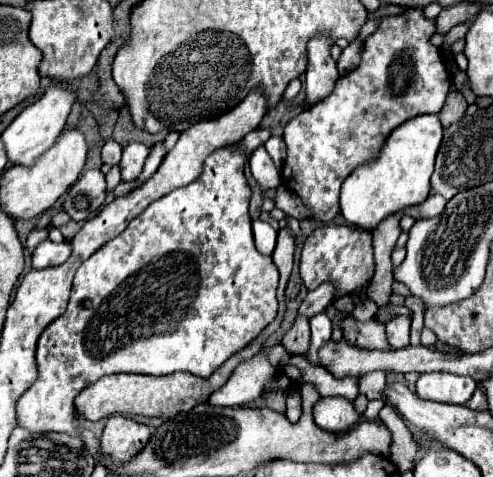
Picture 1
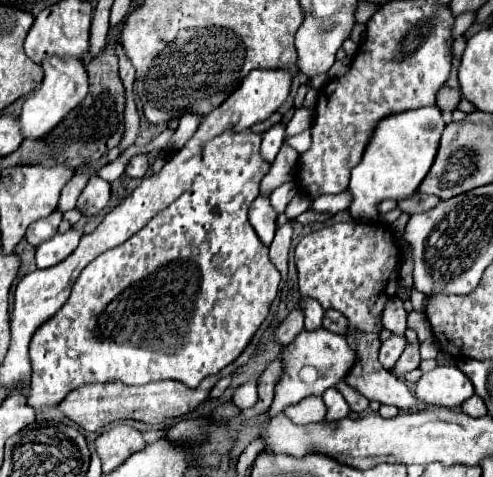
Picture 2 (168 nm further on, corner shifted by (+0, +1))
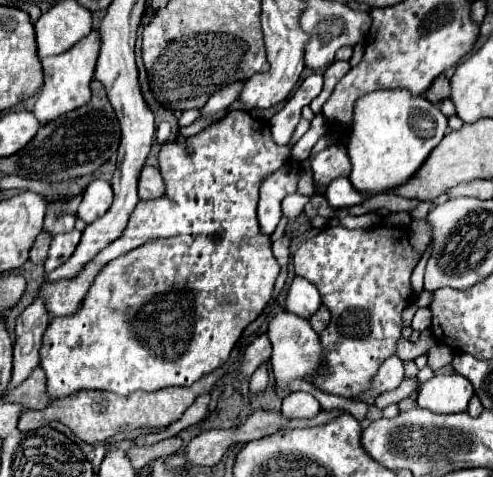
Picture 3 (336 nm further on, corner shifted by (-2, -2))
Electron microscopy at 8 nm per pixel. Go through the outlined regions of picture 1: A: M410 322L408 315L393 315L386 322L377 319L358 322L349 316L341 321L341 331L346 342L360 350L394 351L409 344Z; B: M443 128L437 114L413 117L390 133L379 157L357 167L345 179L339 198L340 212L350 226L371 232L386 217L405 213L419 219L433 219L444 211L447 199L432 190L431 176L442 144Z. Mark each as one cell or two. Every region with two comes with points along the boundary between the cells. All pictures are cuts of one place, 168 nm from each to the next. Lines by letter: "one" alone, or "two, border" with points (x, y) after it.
A: two, border (383, 322), (386, 338), (394, 348)
B: two, border (432, 191), (420, 204), (412, 205), (404, 212)

